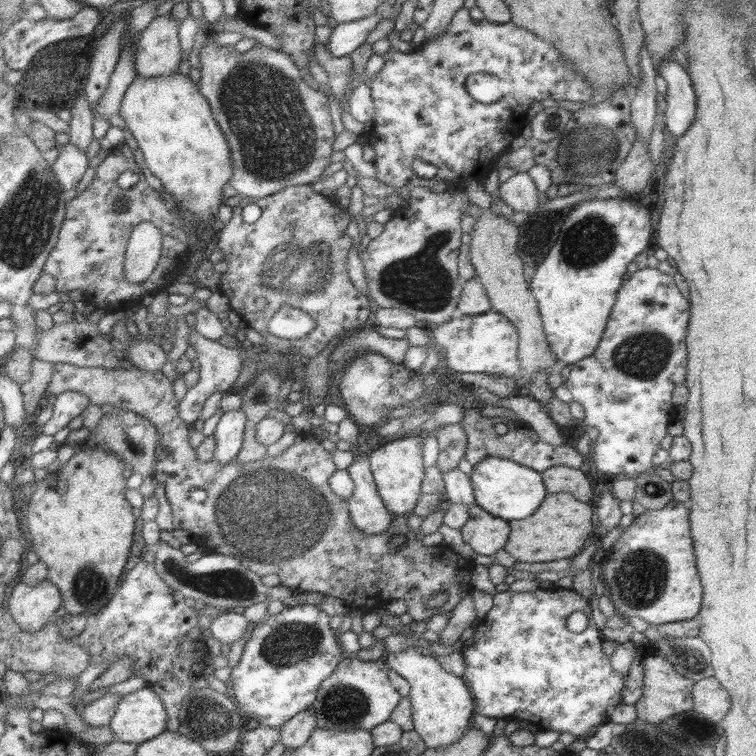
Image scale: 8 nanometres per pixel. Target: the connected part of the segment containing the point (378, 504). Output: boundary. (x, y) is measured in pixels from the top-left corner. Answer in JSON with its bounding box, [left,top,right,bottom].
[347,453,392,534]

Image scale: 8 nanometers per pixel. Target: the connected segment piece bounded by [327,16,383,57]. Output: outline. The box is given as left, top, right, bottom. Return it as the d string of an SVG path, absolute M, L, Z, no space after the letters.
M366 16L360 20L338 23L332 30L327 49L335 57L348 56L366 43L368 35L383 20L382 16Z

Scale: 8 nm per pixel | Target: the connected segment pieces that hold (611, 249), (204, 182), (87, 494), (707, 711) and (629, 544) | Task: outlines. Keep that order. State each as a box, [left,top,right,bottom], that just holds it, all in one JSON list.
[[530,197,650,366],[119,72,233,230],[28,445,136,618],[692,677,731,725],[600,499,703,625]]

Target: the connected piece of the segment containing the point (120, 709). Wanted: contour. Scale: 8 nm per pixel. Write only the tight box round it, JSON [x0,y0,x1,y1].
[109,686,168,745]

